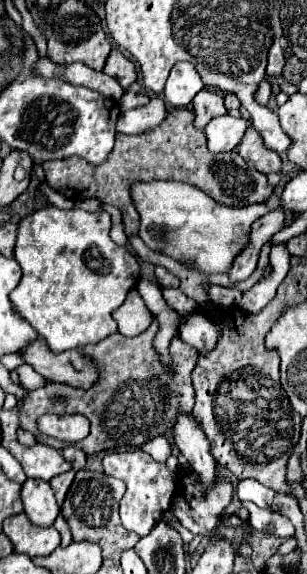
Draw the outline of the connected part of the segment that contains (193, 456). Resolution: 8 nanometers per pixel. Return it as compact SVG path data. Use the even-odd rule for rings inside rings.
M179 416L175 428L175 444L181 454L189 460L193 472L199 476L199 484L203 492L209 492L215 484L215 458L209 452L207 438L203 436L199 424L195 424L193 416Z

